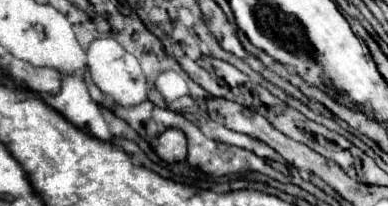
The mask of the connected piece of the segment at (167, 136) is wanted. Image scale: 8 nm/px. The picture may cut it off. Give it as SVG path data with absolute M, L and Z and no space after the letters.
M167 129L165 133L161 133L157 137L155 153L165 163L185 161L185 157L187 157L187 139L185 139L183 131L179 131L179 129Z

